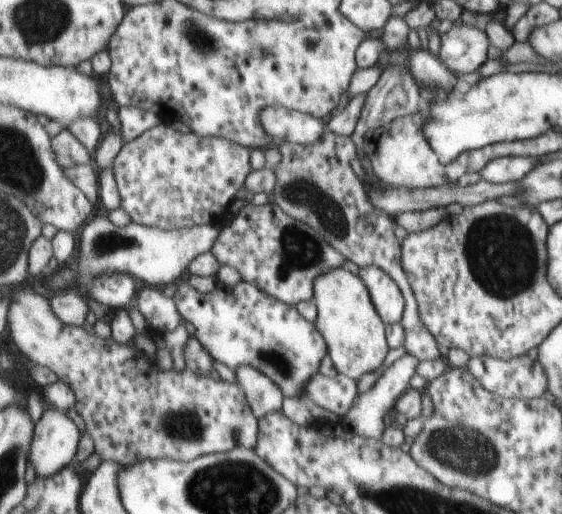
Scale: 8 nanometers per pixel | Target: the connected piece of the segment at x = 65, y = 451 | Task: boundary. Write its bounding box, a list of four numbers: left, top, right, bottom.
[29,406,83,478]

